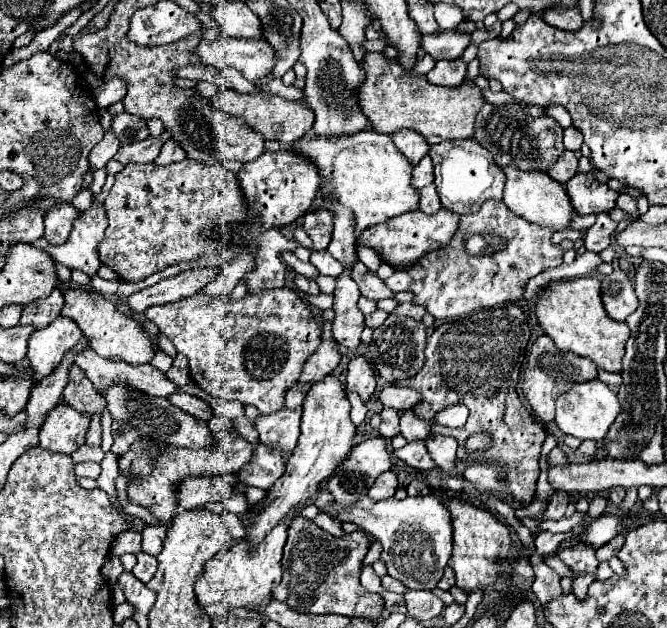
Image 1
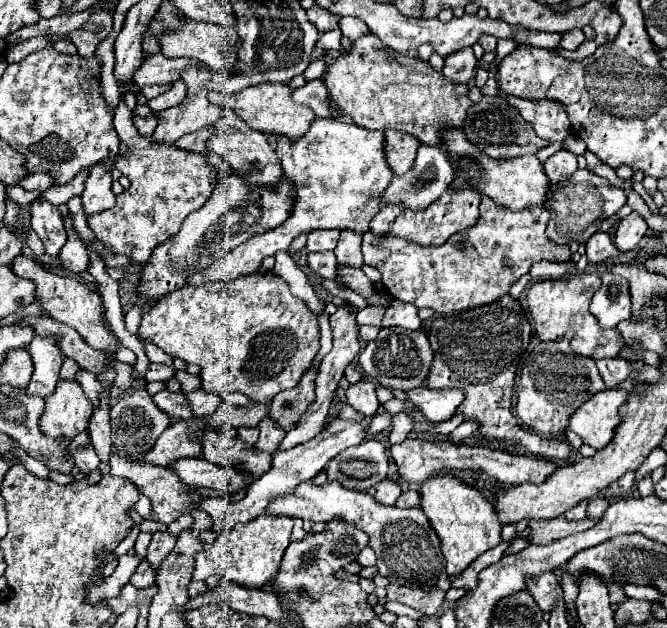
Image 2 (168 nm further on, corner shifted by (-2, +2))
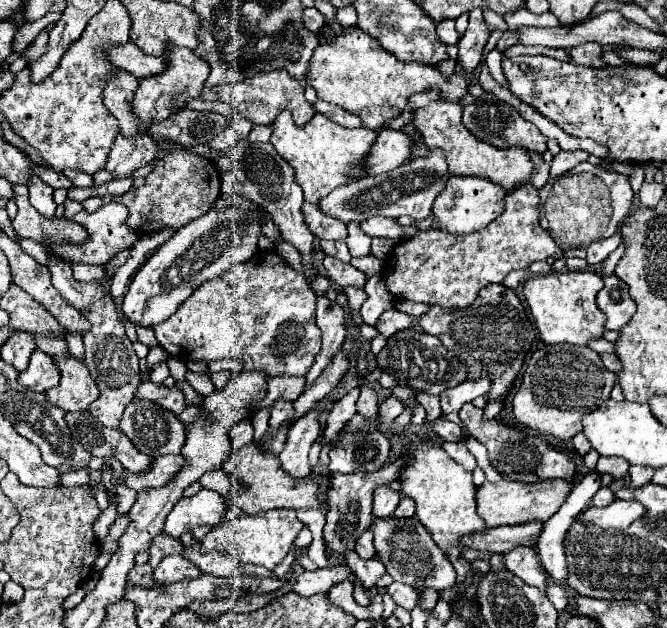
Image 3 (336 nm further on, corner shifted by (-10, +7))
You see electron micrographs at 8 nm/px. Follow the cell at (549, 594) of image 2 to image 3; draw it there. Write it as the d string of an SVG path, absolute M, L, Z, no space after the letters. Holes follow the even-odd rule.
M518 547L504 555L504 565L508 571L518 575L524 583L538 587L542 593L548 591L548 573L540 563L540 557L534 549Z

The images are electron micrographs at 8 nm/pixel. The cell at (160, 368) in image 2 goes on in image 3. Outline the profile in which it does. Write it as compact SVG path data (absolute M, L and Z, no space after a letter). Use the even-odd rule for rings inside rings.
M189 371L186 380L200 395L204 397L215 391L215 386L209 374L199 374Z

